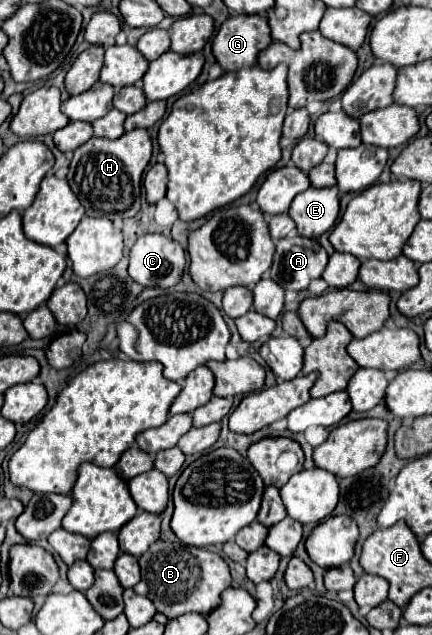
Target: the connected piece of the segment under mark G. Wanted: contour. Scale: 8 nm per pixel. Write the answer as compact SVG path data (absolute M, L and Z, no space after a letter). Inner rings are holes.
M230 16L218 30L212 52L222 70L252 66L260 50L270 44L270 26L262 16Z

